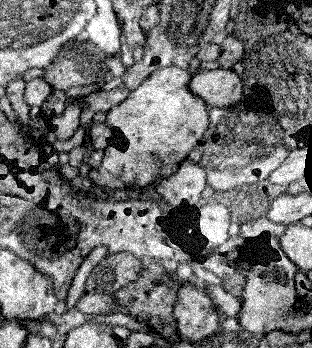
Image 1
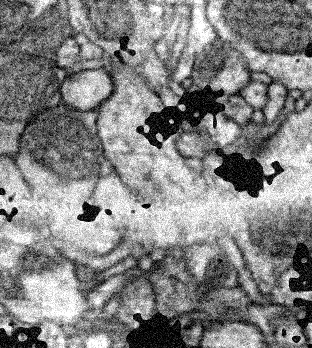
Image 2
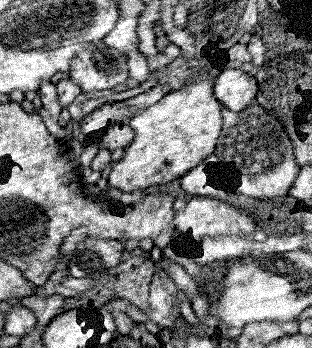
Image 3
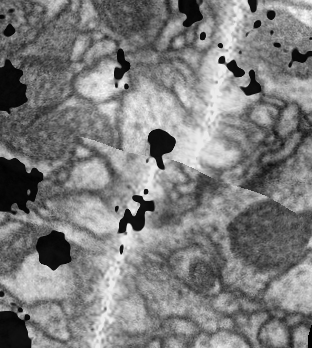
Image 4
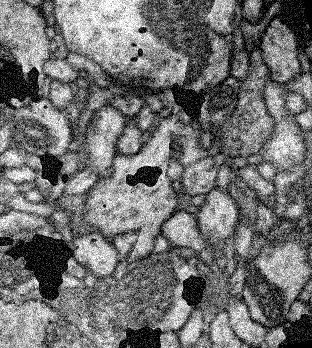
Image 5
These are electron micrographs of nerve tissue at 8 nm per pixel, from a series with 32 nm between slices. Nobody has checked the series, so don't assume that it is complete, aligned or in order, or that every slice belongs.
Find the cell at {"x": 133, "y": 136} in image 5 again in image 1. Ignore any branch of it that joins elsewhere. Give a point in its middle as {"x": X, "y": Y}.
{"x": 100, "y": 135}

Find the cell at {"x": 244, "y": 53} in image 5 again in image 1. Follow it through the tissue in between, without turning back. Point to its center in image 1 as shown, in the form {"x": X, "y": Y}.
{"x": 90, "y": 305}

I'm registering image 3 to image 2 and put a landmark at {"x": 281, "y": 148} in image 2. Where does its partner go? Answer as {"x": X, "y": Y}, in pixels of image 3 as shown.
{"x": 42, "y": 150}

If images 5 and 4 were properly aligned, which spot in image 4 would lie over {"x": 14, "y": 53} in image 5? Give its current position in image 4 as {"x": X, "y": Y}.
{"x": 311, "y": 76}

